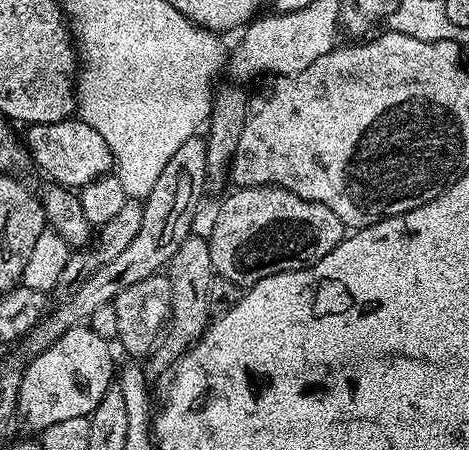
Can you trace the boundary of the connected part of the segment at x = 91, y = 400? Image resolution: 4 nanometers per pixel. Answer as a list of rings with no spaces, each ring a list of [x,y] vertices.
[[[83,324],[75,325],[58,343],[35,354],[32,362],[23,366],[24,378],[16,404],[19,420],[35,431],[43,431],[54,423],[62,423],[62,419],[91,417],[94,407],[102,403],[102,395],[114,383],[111,347],[108,339]]]

